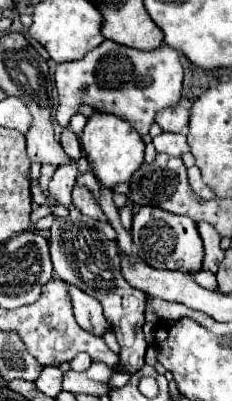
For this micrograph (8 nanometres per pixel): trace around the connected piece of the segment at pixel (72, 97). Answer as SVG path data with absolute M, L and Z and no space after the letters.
M103 41L83 59L57 65L55 83L59 93L57 123L61 127L69 125L69 119L79 111L81 105L89 105L129 121L139 135L147 135L149 127L155 123L155 113L179 103L183 67L179 53L167 45L161 45L155 51L141 51L119 45L115 41Z

